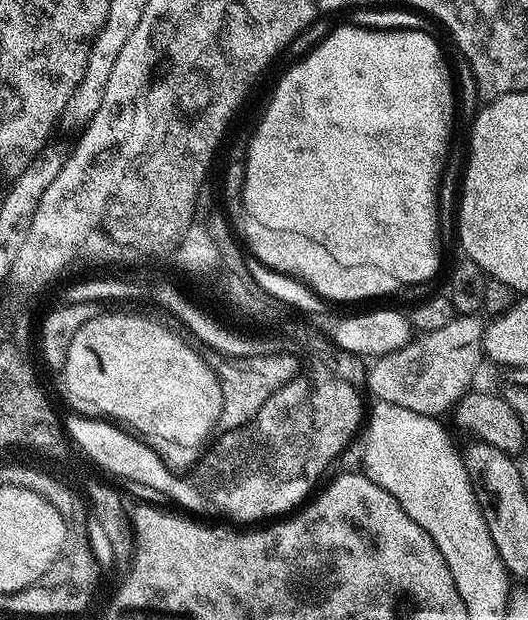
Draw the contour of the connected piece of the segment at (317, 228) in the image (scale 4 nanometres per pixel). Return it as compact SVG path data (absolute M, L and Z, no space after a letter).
M343 23L338 27L331 28L327 36L303 56L300 63L289 66L283 72L286 74L279 79L266 105L266 114L259 119L250 137L250 146L246 149L242 202L250 206L254 216L266 225L309 233L342 262L379 265L382 269L390 269L396 277L406 278L410 287L417 287L421 281L430 281L438 273L438 176L442 173L446 144L450 141L450 117L446 114L446 108L454 97L450 90L450 69L442 58L441 47L429 33L410 29L363 29L358 25Z

